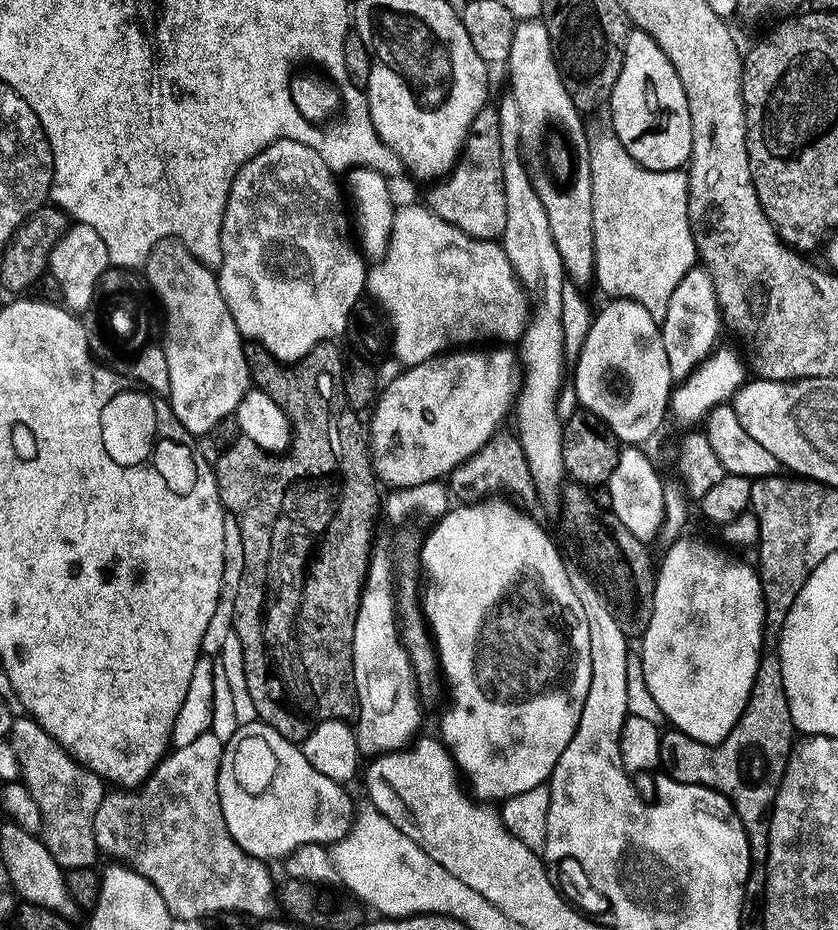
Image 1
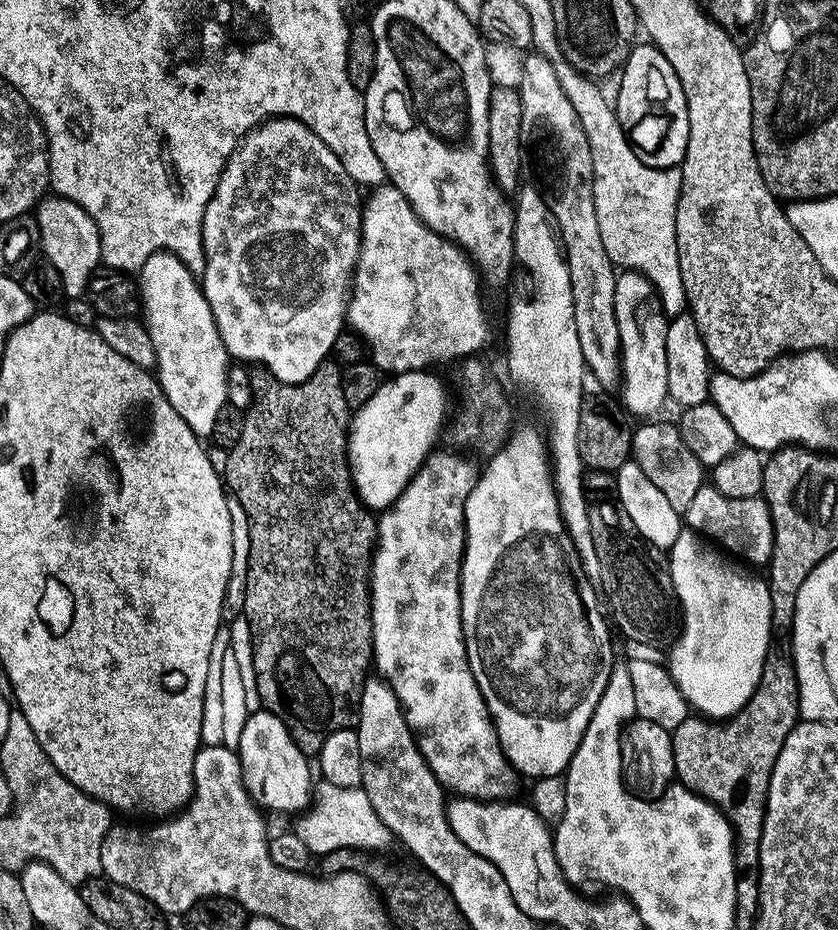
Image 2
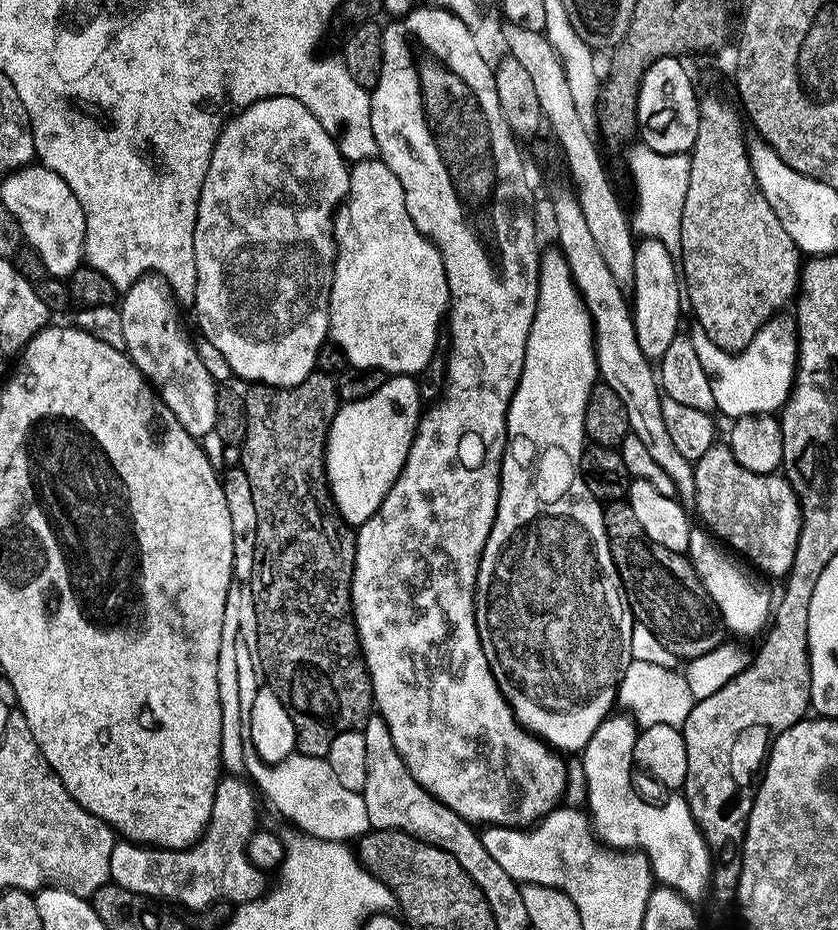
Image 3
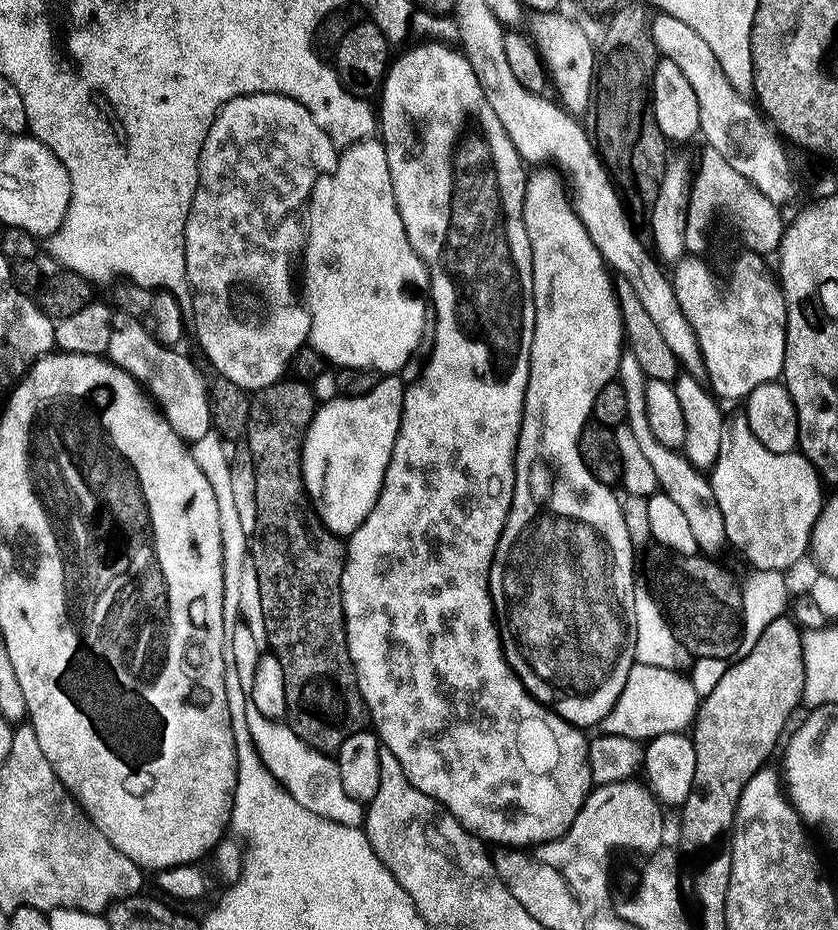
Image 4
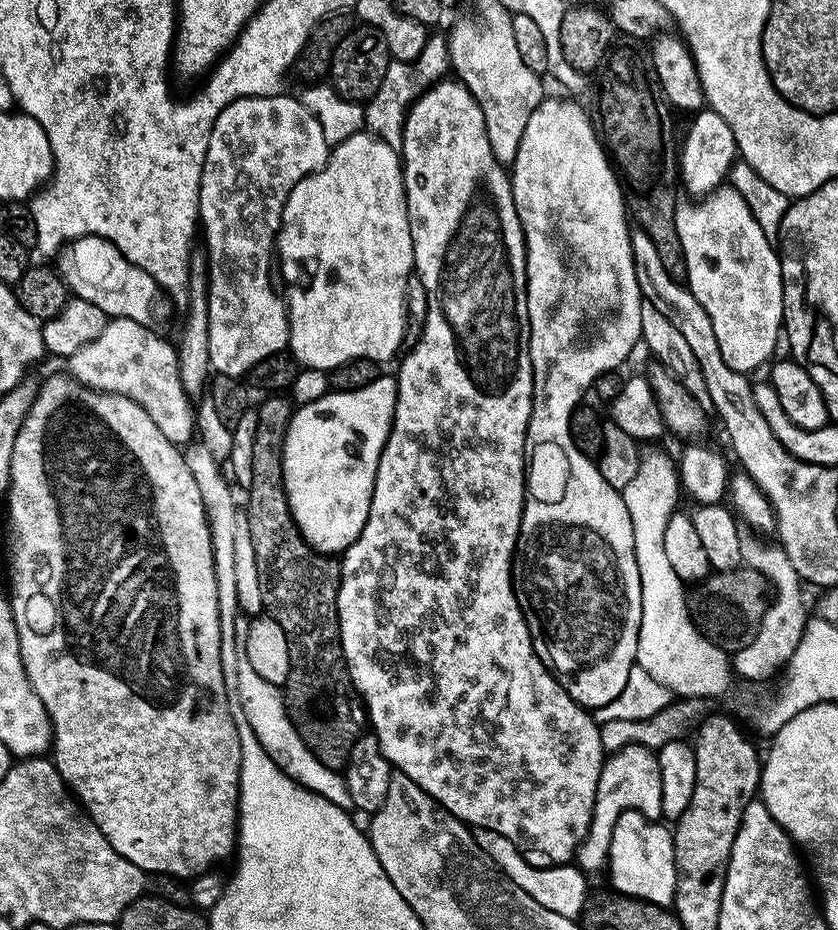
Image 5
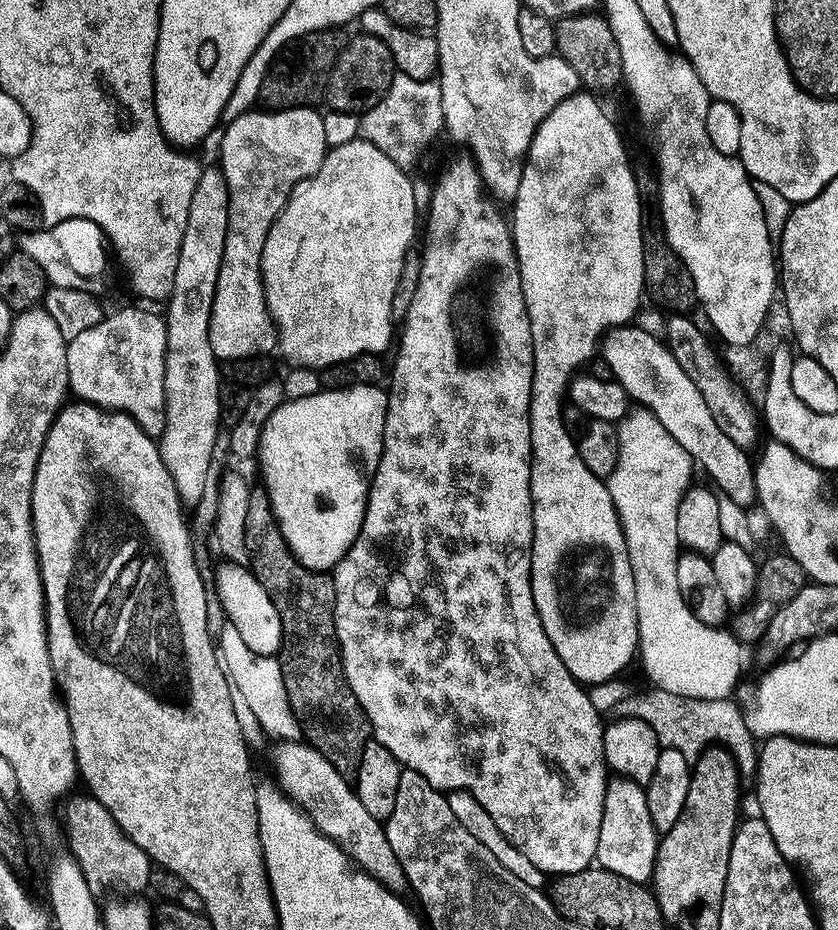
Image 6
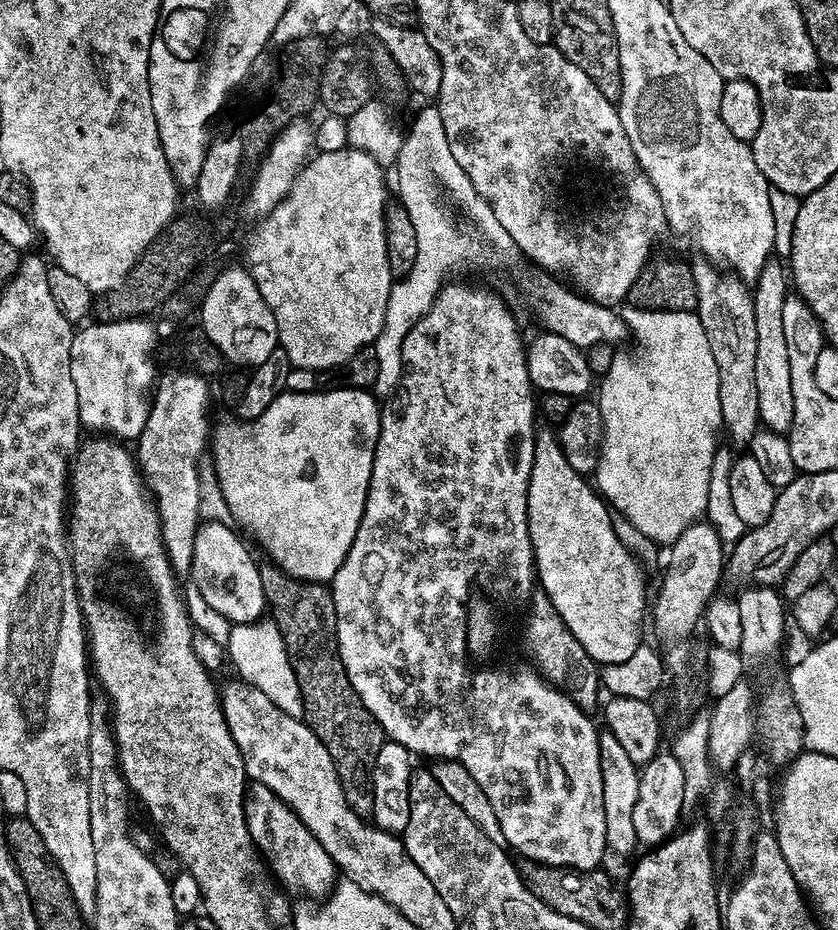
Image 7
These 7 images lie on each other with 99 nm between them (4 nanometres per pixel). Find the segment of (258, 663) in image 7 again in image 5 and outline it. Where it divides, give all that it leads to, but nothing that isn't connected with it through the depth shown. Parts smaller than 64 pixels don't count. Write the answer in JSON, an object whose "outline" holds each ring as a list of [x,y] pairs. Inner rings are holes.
{"outline":[[[247,662],[240,665],[240,690],[245,720],[255,732],[258,743],[283,773],[313,794],[332,801],[340,809],[352,812],[357,809],[348,790],[347,781],[335,770],[324,766],[315,752],[303,741],[287,712],[286,699],[272,683],[259,677]]]}

